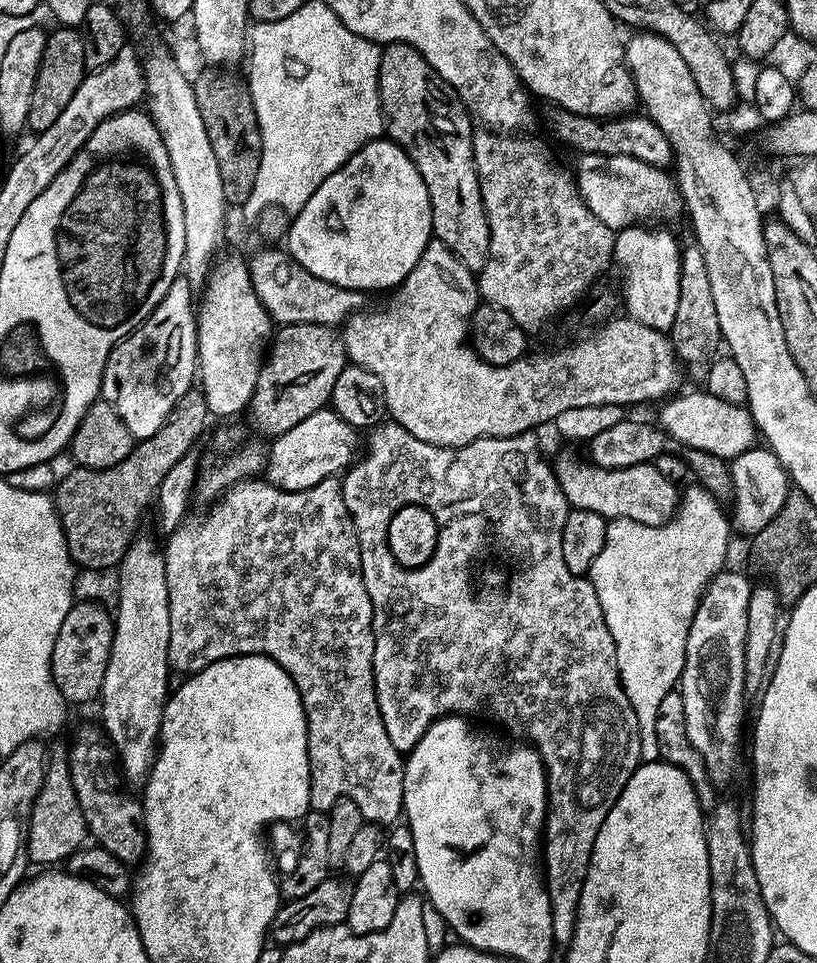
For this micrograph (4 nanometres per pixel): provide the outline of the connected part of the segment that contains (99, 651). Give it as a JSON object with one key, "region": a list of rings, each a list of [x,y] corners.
{"region":[[[96,606],[96,614],[76,614],[73,608],[66,614],[52,651],[52,680],[65,701],[84,704],[99,697],[112,645],[113,623],[110,614],[102,614],[102,606]]]}

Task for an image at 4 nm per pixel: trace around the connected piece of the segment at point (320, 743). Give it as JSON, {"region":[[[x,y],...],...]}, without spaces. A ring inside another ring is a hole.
{"region":[[[260,478],[242,480],[228,489],[200,521],[189,519],[181,523],[168,536],[168,545],[163,545],[164,569],[166,570],[166,590],[170,604],[170,646],[168,662],[173,669],[183,674],[201,672],[219,660],[231,656],[268,656],[294,682],[302,698],[304,713],[308,716],[308,765],[310,766],[310,808],[327,812],[335,800],[350,798],[354,806],[364,815],[365,821],[373,826],[392,826],[401,819],[404,811],[404,760],[402,754],[390,742],[378,710],[378,698],[374,686],[374,634],[372,633],[372,603],[370,594],[362,582],[358,542],[350,514],[346,510],[344,490],[339,479],[333,478],[318,482],[306,490],[291,492],[275,488],[273,484]]]}

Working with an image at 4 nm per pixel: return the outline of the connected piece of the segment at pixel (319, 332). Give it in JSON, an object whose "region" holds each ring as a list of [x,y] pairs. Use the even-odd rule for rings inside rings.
{"region":[[[285,324],[271,337],[266,359],[260,365],[258,384],[246,416],[264,438],[282,435],[302,418],[310,418],[331,401],[334,382],[346,367],[344,343],[335,327],[327,324]]]}

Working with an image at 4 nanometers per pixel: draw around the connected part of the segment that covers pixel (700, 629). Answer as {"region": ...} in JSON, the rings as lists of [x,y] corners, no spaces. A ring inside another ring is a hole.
{"region":[[[725,570],[708,583],[704,597],[700,600],[698,610],[694,614],[694,622],[690,622],[690,630],[686,638],[686,658],[684,669],[680,675],[678,691],[682,698],[682,706],[686,706],[686,734],[690,738],[690,746],[702,754],[702,762],[706,766],[708,776],[713,785],[728,784],[736,767],[740,764],[740,739],[745,739],[744,700],[746,693],[744,679],[746,678],[746,632],[747,606],[753,581],[740,572]]]}

